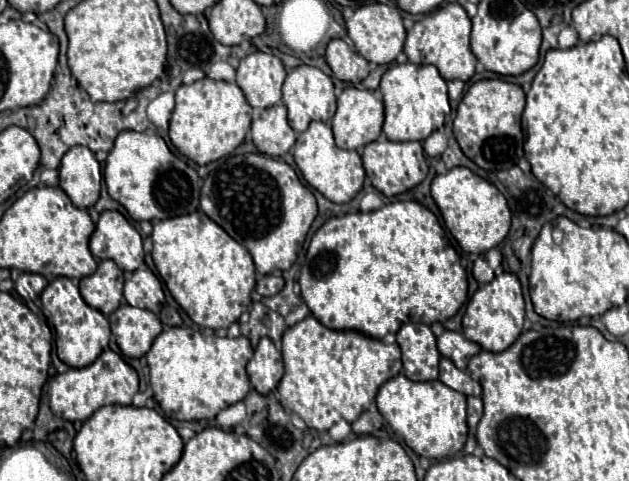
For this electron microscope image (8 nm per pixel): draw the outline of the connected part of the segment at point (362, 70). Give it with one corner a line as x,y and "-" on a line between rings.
342,38
330,40
326,48
326,62
338,80
352,84
360,84
370,72
370,62
352,50

